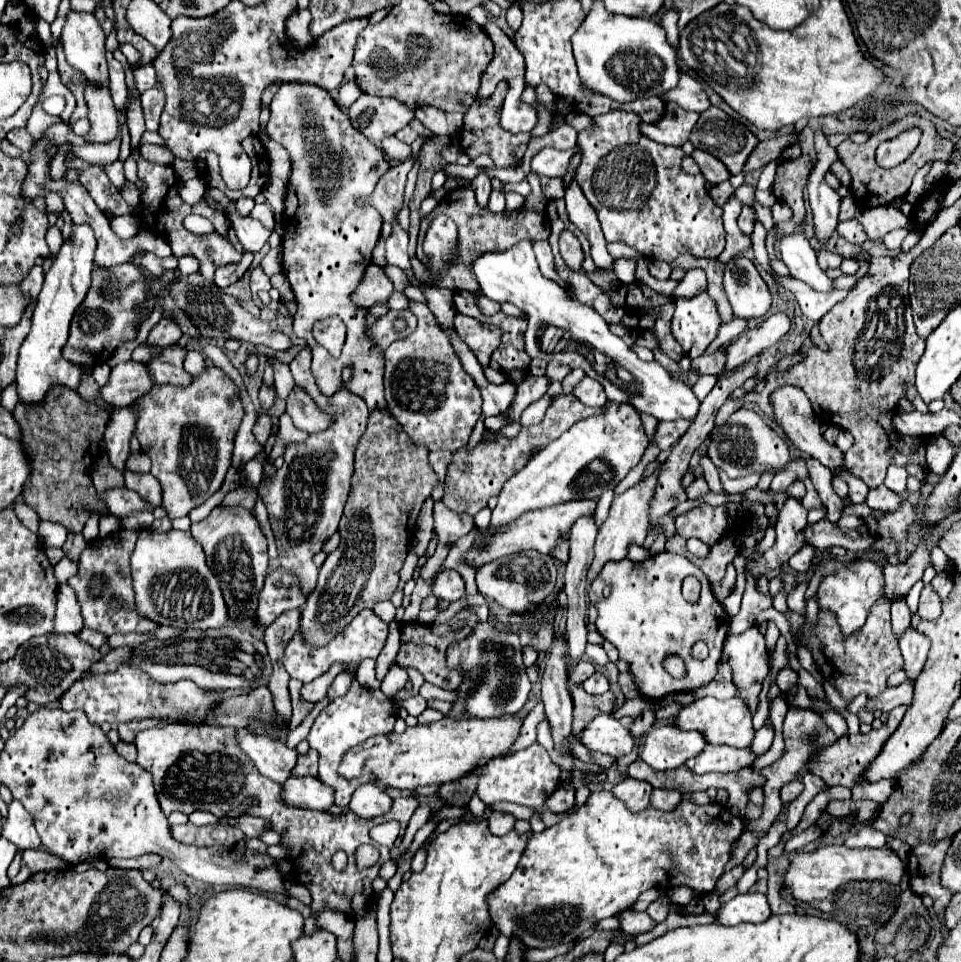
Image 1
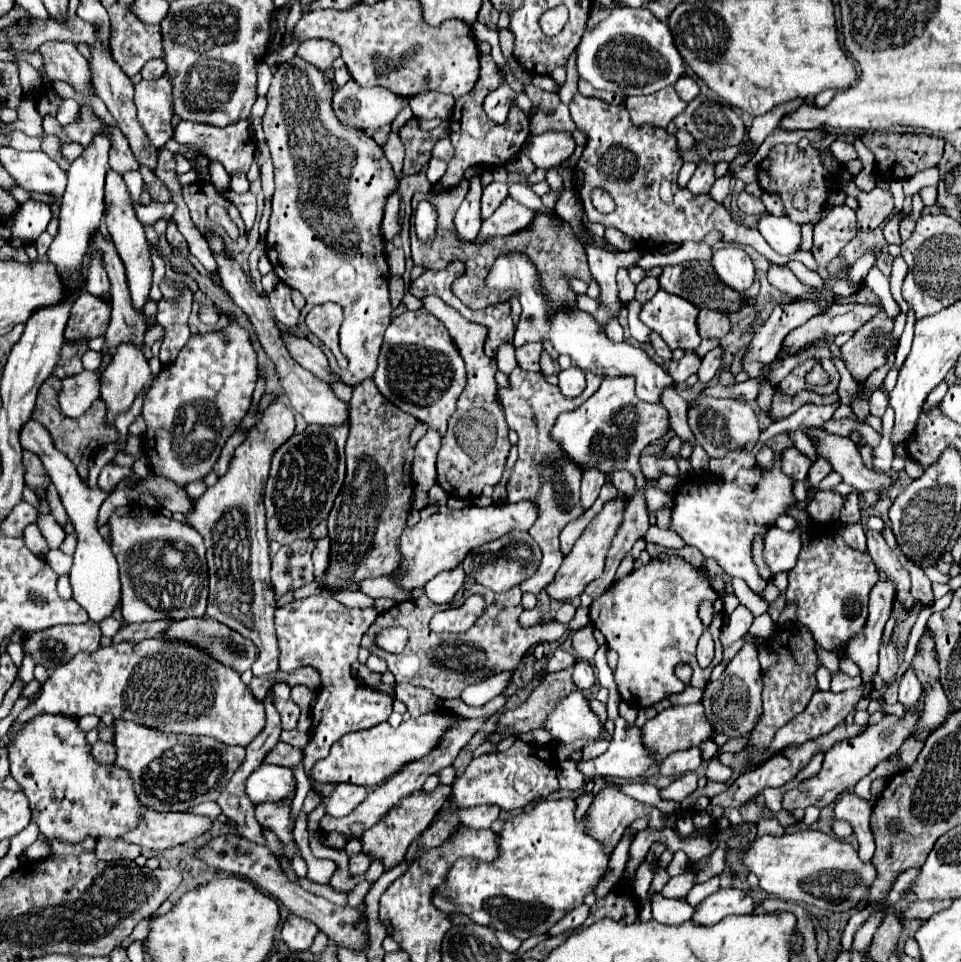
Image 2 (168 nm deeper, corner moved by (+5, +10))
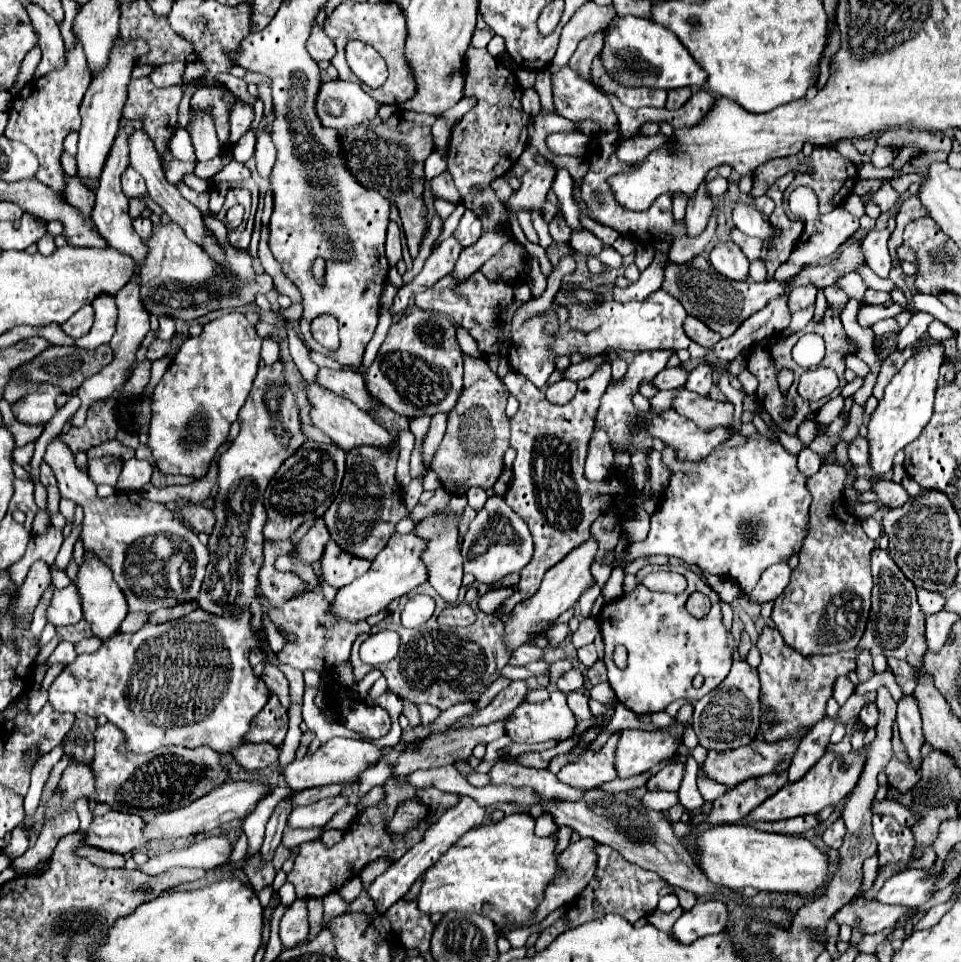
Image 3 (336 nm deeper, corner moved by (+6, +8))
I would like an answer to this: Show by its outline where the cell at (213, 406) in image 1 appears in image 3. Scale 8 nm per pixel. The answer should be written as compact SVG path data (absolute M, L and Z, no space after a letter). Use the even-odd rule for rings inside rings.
M229 312L207 322L199 336L185 340L151 398L153 418L149 448L163 474L185 474L195 478L207 474L217 448L227 440L229 428L249 396L261 360L259 352L261 338L241 312ZM189 416L203 428L203 438L197 440L191 434Z

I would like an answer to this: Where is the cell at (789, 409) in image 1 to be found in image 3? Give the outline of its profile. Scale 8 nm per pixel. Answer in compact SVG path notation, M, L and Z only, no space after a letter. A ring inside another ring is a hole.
M885 478L873 482L873 492L877 494L879 502L887 508L901 508L909 500L909 494L905 492L905 488L901 484L895 484Z

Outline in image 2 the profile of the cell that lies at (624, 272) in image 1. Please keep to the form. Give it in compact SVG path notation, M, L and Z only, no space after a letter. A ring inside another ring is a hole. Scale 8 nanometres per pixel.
M620 268L618 270L618 298L624 304L628 304L630 300L634 300L634 290L636 290L636 286L628 278L628 270L626 268Z

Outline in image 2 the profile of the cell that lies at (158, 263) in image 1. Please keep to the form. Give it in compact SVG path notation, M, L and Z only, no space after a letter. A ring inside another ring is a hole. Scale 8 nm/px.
M166 278L168 286L176 288L180 292L178 298L160 298L158 302L158 314L156 320L164 326L166 338L160 348L160 362L174 362L176 354L186 346L190 338L188 330L188 316L192 306L192 290L184 282L174 282Z

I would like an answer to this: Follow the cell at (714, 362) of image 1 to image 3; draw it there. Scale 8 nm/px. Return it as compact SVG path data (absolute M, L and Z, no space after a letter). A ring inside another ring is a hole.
M677 366L677 368L665 368L665 370L661 370L661 372L651 380L651 384L655 384L657 390L675 390L675 388L685 386L687 376L689 376L689 374L687 374L681 366Z

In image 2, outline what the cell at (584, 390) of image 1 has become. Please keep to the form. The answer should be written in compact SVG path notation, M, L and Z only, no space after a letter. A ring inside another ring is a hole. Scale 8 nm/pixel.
M570 366L568 370L562 370L558 378L560 378L558 388L564 396L578 396L586 388L586 374L578 366Z

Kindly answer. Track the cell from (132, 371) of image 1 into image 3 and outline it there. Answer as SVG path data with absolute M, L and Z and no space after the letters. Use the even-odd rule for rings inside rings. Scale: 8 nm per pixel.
M41 384L33 394L27 394L11 404L13 416L23 424L47 424L55 412L55 398L61 390L53 384Z

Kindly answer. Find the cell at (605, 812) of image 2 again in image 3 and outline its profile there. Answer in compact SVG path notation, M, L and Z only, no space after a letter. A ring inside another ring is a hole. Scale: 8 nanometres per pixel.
M579 838L577 842L569 844L565 852L561 852L559 864L563 868L563 876L559 876L559 880L555 880L551 888L547 888L543 904L539 904L537 908L535 924L539 924L553 910L571 904L587 886L597 868L597 856L593 852L595 844L597 844L595 840Z

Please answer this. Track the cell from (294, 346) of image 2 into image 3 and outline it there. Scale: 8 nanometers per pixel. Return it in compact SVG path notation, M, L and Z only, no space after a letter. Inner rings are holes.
M321 368L317 374L317 380L319 380L319 386L351 400L363 412L367 412L379 404L379 400L369 394L369 390L365 388L365 380L357 372L351 372L351 370L349 372L335 372L329 368Z

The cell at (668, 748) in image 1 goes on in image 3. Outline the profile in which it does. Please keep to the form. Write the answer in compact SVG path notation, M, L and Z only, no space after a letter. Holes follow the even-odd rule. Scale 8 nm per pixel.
M613 734L605 746L601 746L597 752L591 754L585 752L581 758L565 764L559 770L559 780L571 788L597 788L605 782L615 780L615 768L613 768L613 758L615 758L615 744L619 740L619 734Z

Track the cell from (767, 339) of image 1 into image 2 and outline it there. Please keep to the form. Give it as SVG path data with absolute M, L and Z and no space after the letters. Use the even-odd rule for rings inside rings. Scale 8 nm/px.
M720 346L714 348L714 350L710 350L704 356L702 366L698 370L698 378L700 378L702 384L708 384L716 376L716 372L720 370L720 364L722 364L722 356L724 356L724 348L720 348Z

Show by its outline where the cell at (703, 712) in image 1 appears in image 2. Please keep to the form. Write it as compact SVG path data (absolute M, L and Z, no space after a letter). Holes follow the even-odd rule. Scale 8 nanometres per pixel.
M702 702L688 706L670 706L658 712L658 716L654 716L642 726L642 736L644 736L644 744L650 748L654 758L666 758L670 752L700 746L702 742L714 738L712 726L708 726L708 718L704 718Z

